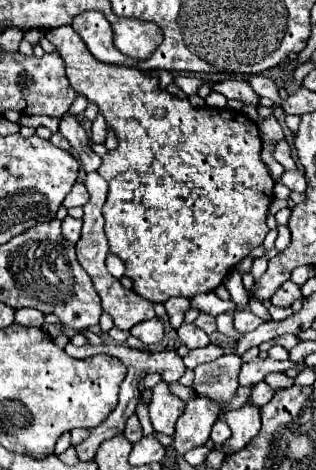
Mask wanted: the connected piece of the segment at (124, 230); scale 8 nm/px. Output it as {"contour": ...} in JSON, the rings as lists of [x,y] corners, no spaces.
{"contour":[[[72,26],[48,30],[44,36],[64,58],[70,86],[98,104],[106,124],[116,134],[118,146],[102,156],[98,170],[108,182],[104,232],[110,254],[126,262],[126,276],[134,280],[134,292],[152,302],[166,302],[172,296],[192,298],[216,290],[234,266],[252,248],[262,244],[270,230],[266,226],[266,214],[274,198],[274,180],[260,158],[262,142],[256,124],[248,116],[228,108],[194,108],[186,98],[180,100],[162,90],[158,78],[150,72],[98,62]]]}

